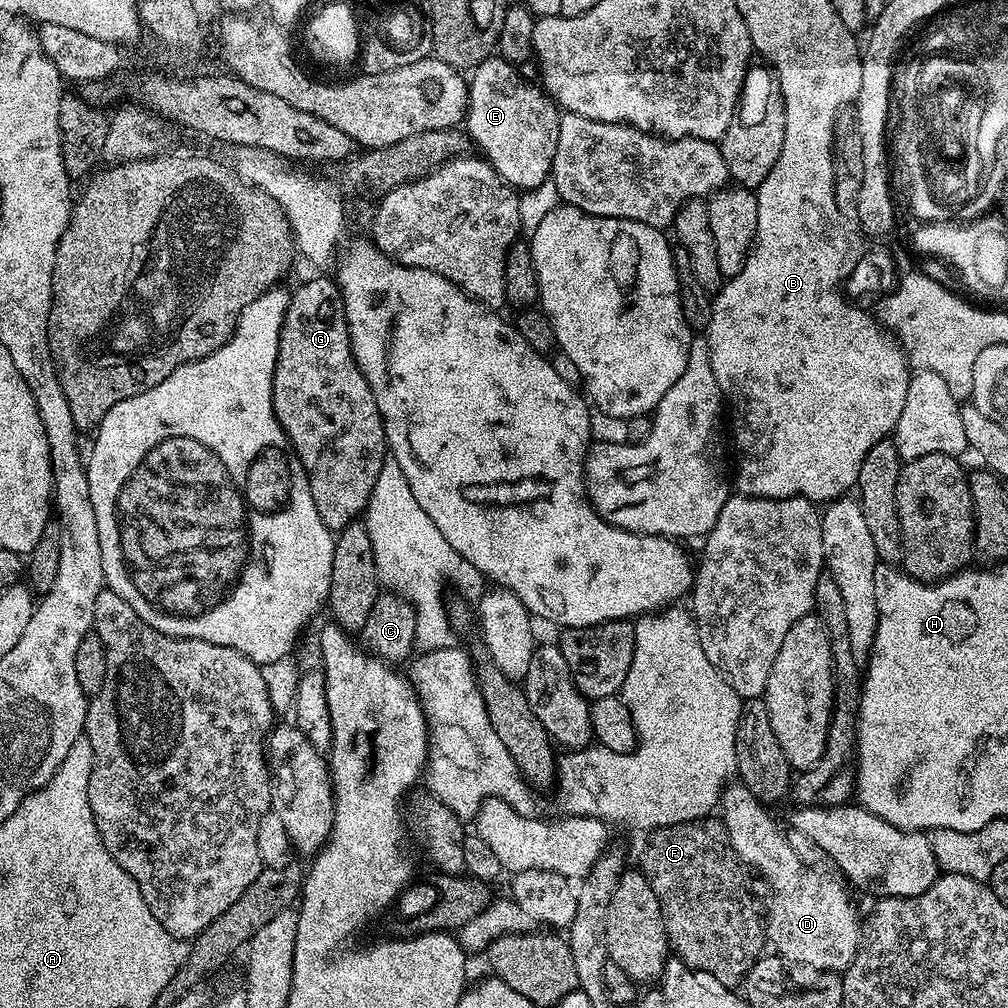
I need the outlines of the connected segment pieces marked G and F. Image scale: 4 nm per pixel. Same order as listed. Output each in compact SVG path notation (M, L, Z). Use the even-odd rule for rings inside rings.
M318 274L315 277L302 283L296 290L294 288L288 297L288 309L282 322L280 341L278 342L278 358L276 359L274 378L272 379L272 405L274 406L274 414L286 434L286 438L291 442L292 449L295 450L296 457L302 462L304 473L308 476L310 494L314 494L314 506L318 506L318 518L322 518L322 522L326 522L326 526L332 533L339 534L346 525L353 523L359 517L356 516L359 512L361 515L367 509L374 490L374 484L378 482L378 474L382 470L386 455L384 419L380 416L378 402L374 398L374 394L370 390L370 386L366 382L366 378L352 353L352 343L348 337L348 323L344 313L344 300L340 297L340 287L327 275Z
M704 822L658 828L649 836L652 837L644 848L644 857L641 858L639 867L658 898L671 951L689 967L712 974L726 985L739 985L765 949L760 945L758 914L754 914L752 904L744 893L744 883L732 852L721 843L716 828L707 828Z

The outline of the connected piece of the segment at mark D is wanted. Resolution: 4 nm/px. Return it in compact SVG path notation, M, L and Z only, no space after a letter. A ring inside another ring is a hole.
M729 783L718 808L724 811L722 827L732 831L733 844L740 854L764 868L777 892L770 921L777 942L775 955L788 964L801 964L816 972L843 973L860 949L862 935L862 916L856 913L852 896L844 889L845 881L835 880L830 873L819 872L816 866L804 861L793 850L791 840L784 843L778 833L781 825L745 783Z

